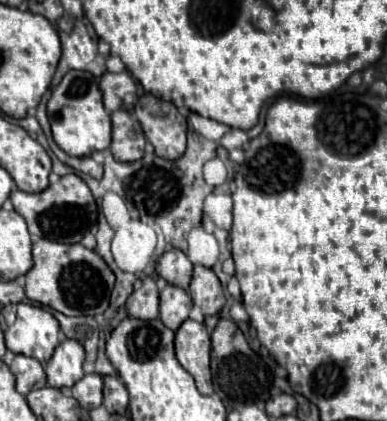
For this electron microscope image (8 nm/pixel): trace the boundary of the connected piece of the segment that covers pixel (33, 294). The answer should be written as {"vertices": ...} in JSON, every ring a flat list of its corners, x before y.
{"vertices":[[37,239,33,243,33,267,25,279,25,293,31,301,39,301,67,317,103,313,109,305,109,293,115,287,115,275,99,253,81,243,57,243,49,239]]}

